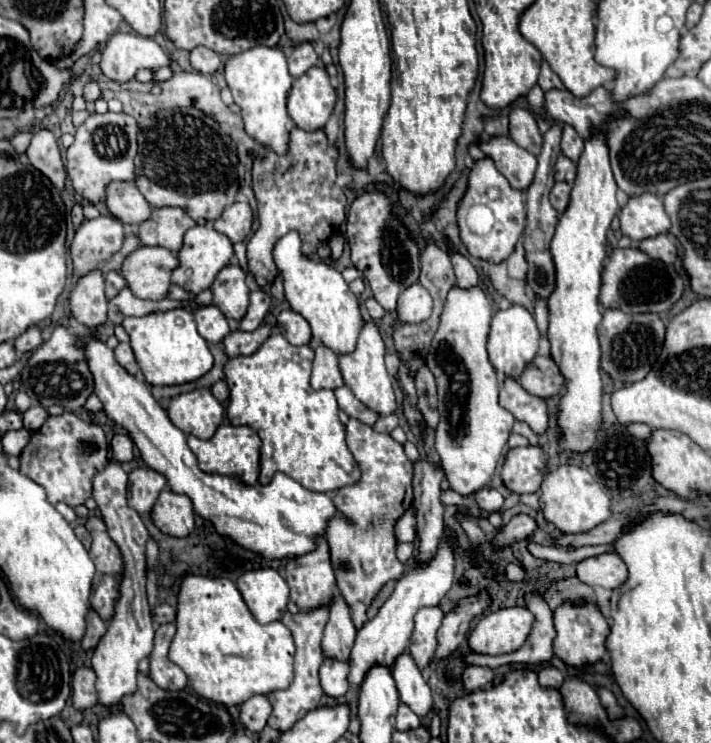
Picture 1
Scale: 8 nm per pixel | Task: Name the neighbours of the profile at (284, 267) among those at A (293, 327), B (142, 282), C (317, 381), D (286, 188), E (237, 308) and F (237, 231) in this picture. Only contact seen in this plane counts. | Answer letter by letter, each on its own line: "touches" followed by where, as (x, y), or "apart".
A: touches (304, 318)
B: apart
C: touches (329, 348)
D: touches (282, 237)
E: apart
F: apart

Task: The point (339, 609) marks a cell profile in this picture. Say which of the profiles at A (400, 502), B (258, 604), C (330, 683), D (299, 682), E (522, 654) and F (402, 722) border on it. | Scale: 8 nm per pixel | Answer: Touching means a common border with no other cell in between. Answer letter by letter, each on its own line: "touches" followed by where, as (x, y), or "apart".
A: touches (348, 607)
B: apart
C: touches (337, 658)
D: touches (323, 630)
E: apart
F: apart

